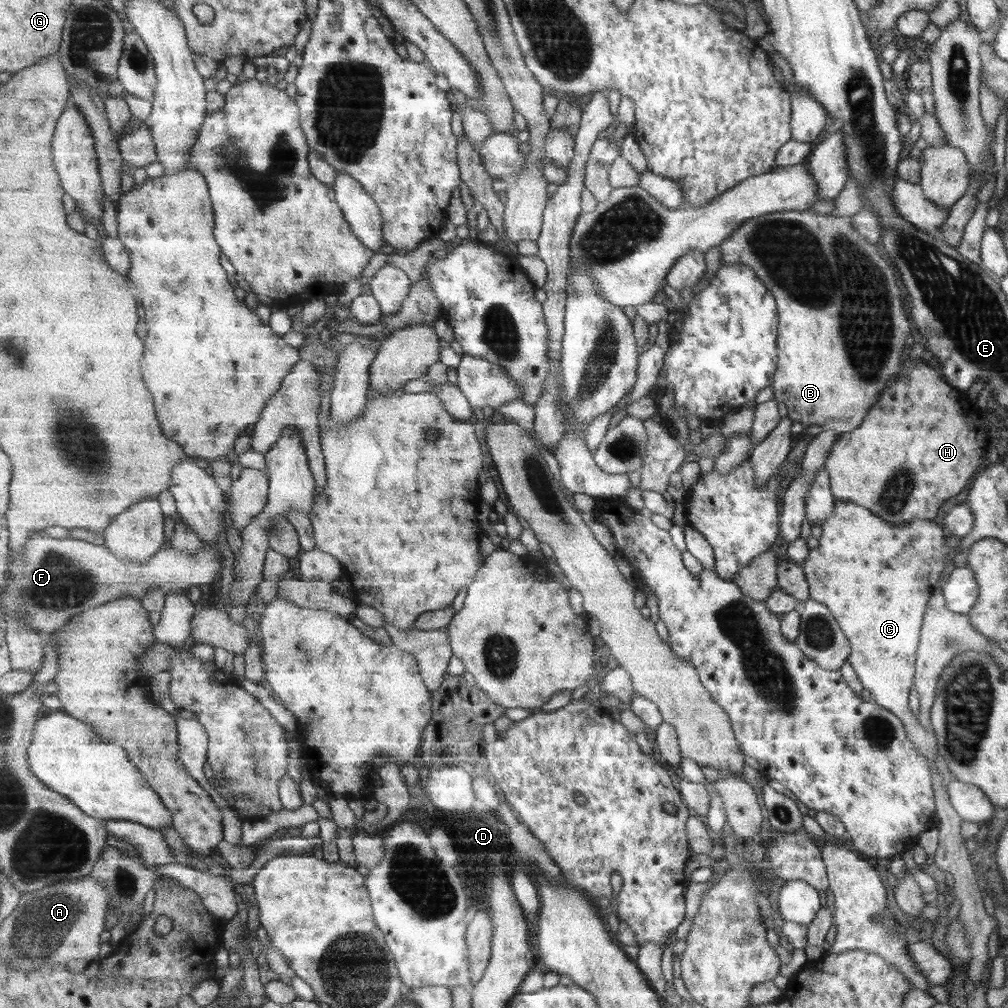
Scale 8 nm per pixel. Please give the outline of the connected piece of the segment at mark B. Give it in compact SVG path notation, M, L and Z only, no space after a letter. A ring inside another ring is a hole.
M779 211L770 212L758 217L751 217L733 231L725 240L717 246L716 252L720 257L720 264L744 264L754 269L763 286L773 296L776 304L776 353L777 364L771 379L773 399L785 406L786 416L807 429L808 426L820 426L822 430L831 430L838 435L854 430L858 425L859 415L864 413L870 405L876 401L876 397L886 386L887 378L897 373L901 364L901 350L903 342L907 342L909 336L909 320L901 302L901 290L897 286L896 270L891 267L889 260L879 254L876 246L869 244L857 231L853 231L849 224L849 217L831 215L818 215L813 211Z

